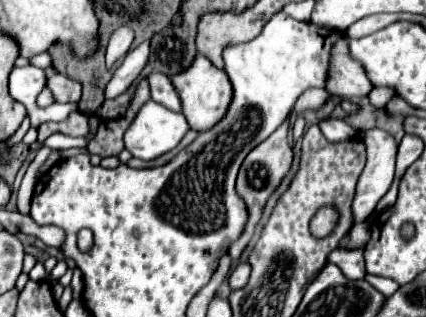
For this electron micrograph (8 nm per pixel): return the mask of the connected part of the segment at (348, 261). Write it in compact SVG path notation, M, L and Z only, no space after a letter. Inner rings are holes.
M335 249L329 255L329 261L335 263L349 279L363 279L365 273L365 261L363 261L363 249L347 251L347 249Z

